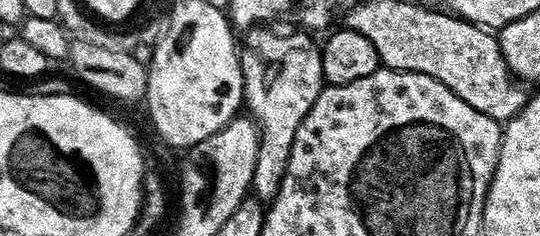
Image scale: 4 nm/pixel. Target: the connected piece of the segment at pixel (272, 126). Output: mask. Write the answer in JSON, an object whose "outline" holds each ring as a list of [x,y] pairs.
{"outline":[[[252,29],[243,36],[242,50],[240,52],[240,64],[244,74],[244,102],[246,111],[260,129],[260,148],[258,149],[258,161],[254,169],[254,181],[252,191],[260,199],[271,201],[280,192],[280,185],[284,180],[284,174],[290,161],[290,149],[294,149],[294,137],[298,137],[298,129],[302,121],[314,109],[318,97],[326,86],[324,78],[324,56],[321,44],[315,43],[313,36],[304,35],[279,35],[276,31],[260,31]]]}

